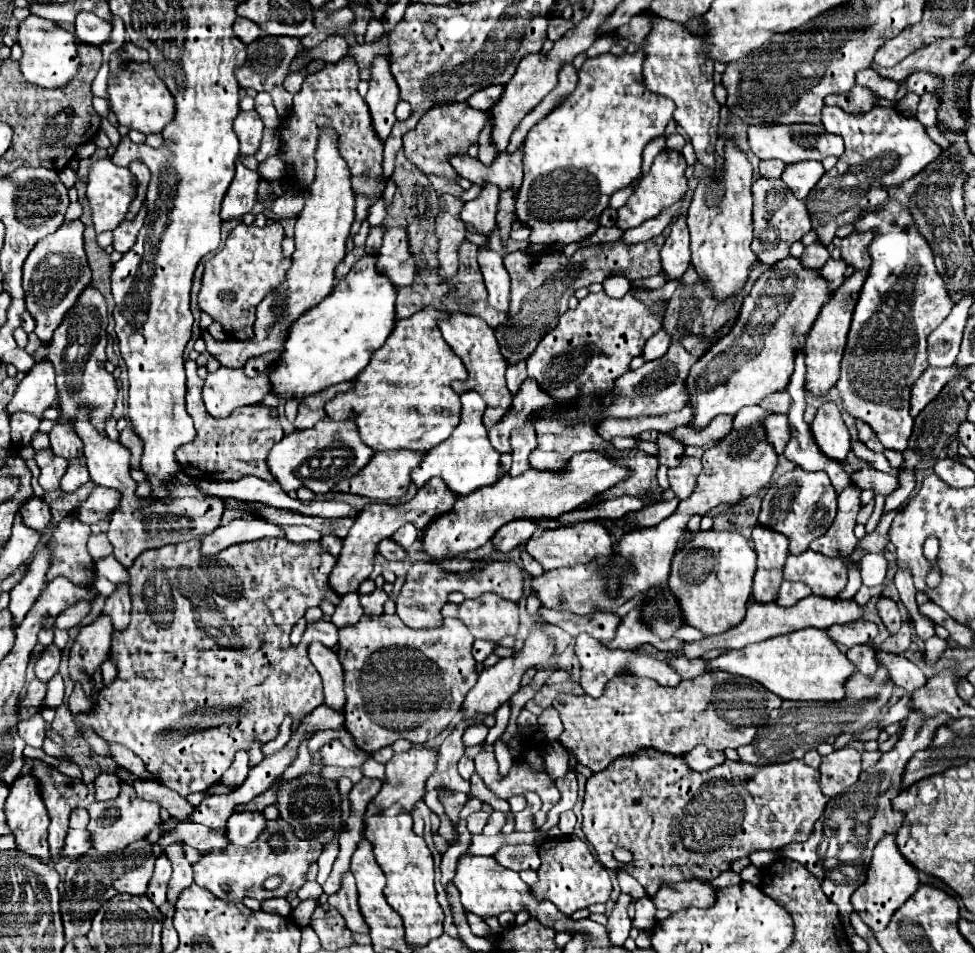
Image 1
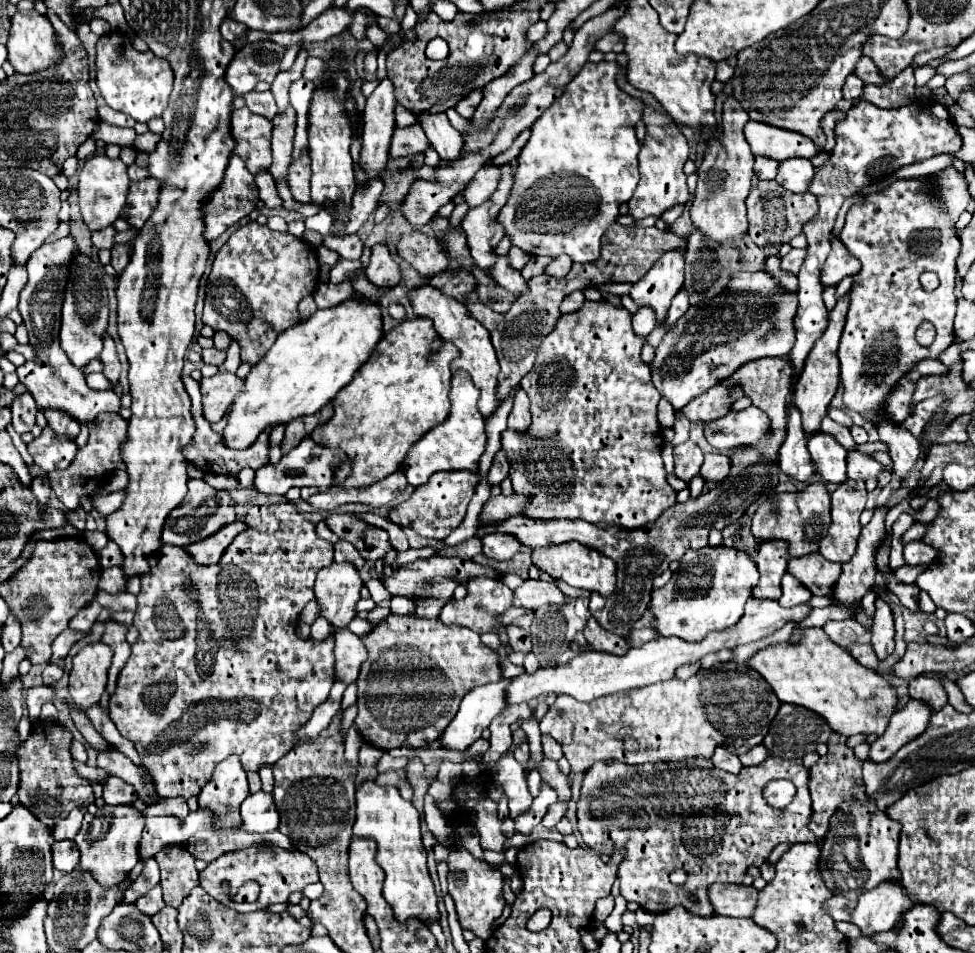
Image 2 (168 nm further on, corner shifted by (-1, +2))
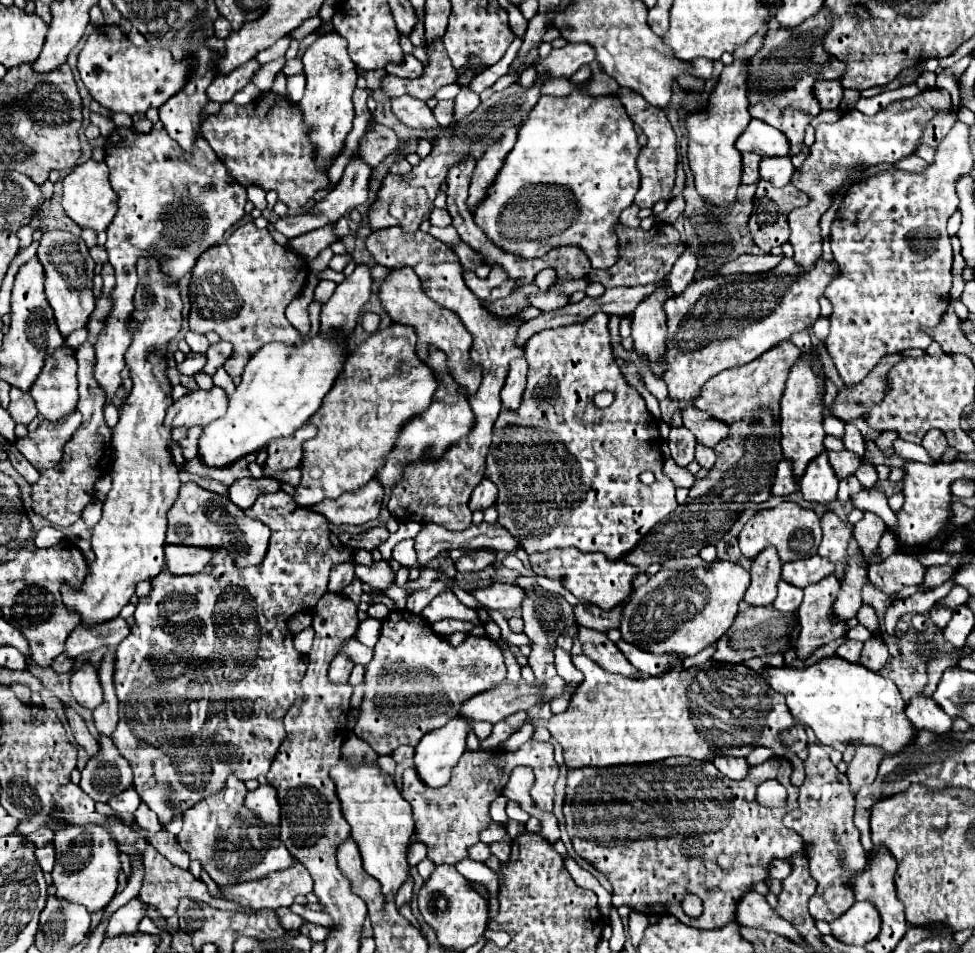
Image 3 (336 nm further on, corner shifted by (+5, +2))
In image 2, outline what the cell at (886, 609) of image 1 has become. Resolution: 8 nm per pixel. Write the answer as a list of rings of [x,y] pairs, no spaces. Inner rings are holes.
[[[877,597],[875,601],[875,617],[873,617],[873,625],[871,625],[871,645],[879,657],[879,661],[887,659],[893,653],[895,647],[895,629],[893,629],[893,615],[889,605]]]

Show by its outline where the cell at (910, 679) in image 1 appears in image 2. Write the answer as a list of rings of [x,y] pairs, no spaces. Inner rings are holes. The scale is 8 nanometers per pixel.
[[[927,675],[911,679],[909,695],[911,695],[911,699],[929,705],[933,713],[937,713],[943,705],[947,705],[947,693],[945,693],[943,683],[939,679],[927,677]]]

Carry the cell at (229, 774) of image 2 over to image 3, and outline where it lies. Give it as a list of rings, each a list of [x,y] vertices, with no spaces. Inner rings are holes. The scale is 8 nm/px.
[[[229,777],[219,793],[205,797],[183,813],[183,829],[177,837],[189,857],[199,859],[203,863],[203,869],[217,885],[261,879],[269,871],[287,869],[289,865],[293,865],[291,853],[287,851],[283,841],[279,841],[279,827],[265,825],[253,813],[243,809],[245,793],[247,789],[243,781]]]

